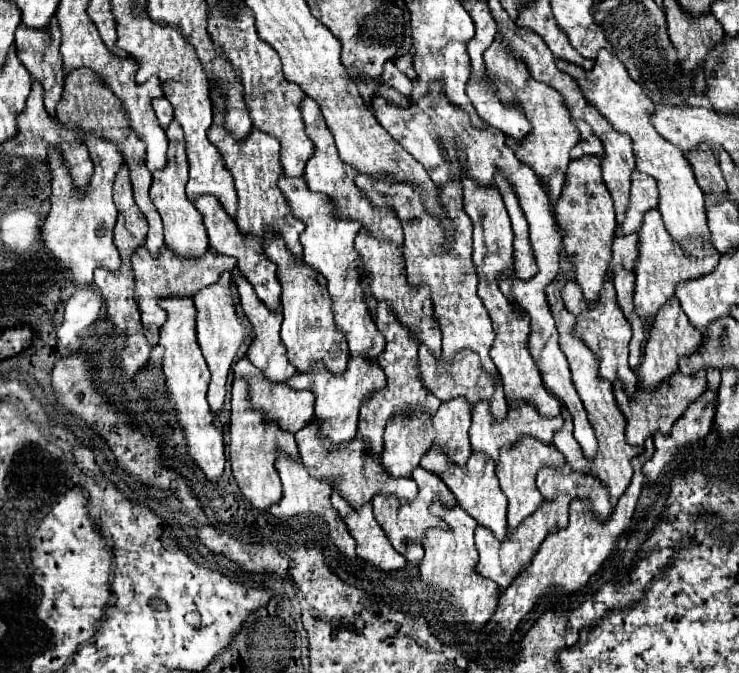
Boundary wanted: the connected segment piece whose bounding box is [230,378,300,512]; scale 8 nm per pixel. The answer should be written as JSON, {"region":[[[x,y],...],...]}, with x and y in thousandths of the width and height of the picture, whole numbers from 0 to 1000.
{"region":[[[319,565],[314,571],[314,621],[311,621],[311,689],[317,710],[322,716],[322,725],[327,734],[344,749],[344,755],[363,761],[365,749],[373,749],[379,743],[379,710],[371,695],[373,684],[373,666],[382,666],[395,681],[403,678],[403,666],[398,657],[398,645],[382,642],[371,624],[360,624],[355,612],[344,612],[338,606],[336,582],[333,582],[333,565]]]}

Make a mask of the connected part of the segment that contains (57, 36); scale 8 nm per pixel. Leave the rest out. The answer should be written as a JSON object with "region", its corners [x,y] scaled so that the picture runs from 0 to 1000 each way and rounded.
{"region":[[[68,30],[68,48],[46,48],[46,42],[30,42],[30,33],[22,48],[22,77],[35,104],[43,110],[46,119],[57,122],[60,128],[60,158],[65,169],[73,169],[76,155],[81,152],[84,131],[87,131],[87,113],[84,113],[84,83],[80,71],[83,64],[83,48],[78,36]]]}

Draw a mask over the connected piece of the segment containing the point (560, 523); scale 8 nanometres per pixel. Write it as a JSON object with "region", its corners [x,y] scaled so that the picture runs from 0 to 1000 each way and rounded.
{"region":[[[750,737],[750,743],[736,743],[733,755],[728,755],[728,761],[723,761],[723,767],[714,767],[706,779],[701,779],[701,785],[696,785],[696,790],[690,790],[690,785],[685,788],[685,802],[671,802],[671,796],[663,796],[663,790],[658,790],[658,785],[647,782],[641,796],[644,796],[644,814],[650,820],[650,832],[647,832],[647,850],[663,862],[668,862],[677,877],[687,874],[693,868],[693,862],[701,853],[704,838],[712,838],[720,832],[723,820],[731,814],[733,802],[739,799],[739,793],[747,785],[763,785],[769,779],[769,749],[771,749],[771,737]]]}

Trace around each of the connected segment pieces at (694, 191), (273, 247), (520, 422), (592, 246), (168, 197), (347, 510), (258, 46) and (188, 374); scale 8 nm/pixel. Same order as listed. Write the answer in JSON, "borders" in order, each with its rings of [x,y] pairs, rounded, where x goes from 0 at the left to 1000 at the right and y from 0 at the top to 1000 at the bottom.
{"borders":[[[[823,74],[809,77],[804,101],[793,107],[793,119],[798,128],[798,131],[790,131],[793,149],[804,155],[836,196],[847,196],[855,205],[861,250],[866,256],[880,259],[888,267],[890,285],[893,285],[890,312],[896,315],[899,333],[904,345],[912,351],[912,357],[923,363],[928,354],[950,351],[961,360],[961,342],[958,342],[955,315],[953,315],[953,288],[942,273],[942,264],[936,259],[931,238],[926,235],[926,226],[917,217],[907,214],[882,190],[880,184],[880,166],[885,166],[882,149],[850,113],[842,92]]],[[[365,342],[359,343],[356,363],[360,380],[376,397],[375,412],[382,426],[379,443],[383,456],[379,499],[384,514],[390,517],[392,538],[406,553],[414,553],[425,538],[436,538],[447,553],[463,556],[474,523],[468,499],[463,499],[463,493],[452,487],[452,464],[447,464],[447,437],[441,434],[441,413],[414,395],[410,386],[403,386],[387,368],[384,357]]],[[[652,597],[644,600],[639,606],[639,633],[636,633],[636,657],[639,666],[647,672],[660,675],[666,684],[674,684],[674,672],[682,660],[696,660],[698,654],[709,651],[709,648],[723,648],[736,660],[747,660],[747,645],[760,636],[763,624],[758,618],[750,621],[739,621],[739,618],[728,618],[728,612],[723,612],[720,600],[701,600],[701,606],[690,606],[685,615],[685,624],[668,624],[668,618],[663,618],[663,600]]],[[[789,232],[771,241],[758,297],[752,303],[752,321],[769,345],[766,371],[771,374],[771,386],[779,392],[779,419],[788,425],[790,443],[801,449],[809,443],[828,386],[828,357],[834,339],[828,291],[812,262],[809,232]]],[[[233,178],[233,184],[225,193],[227,202],[227,232],[230,244],[225,244],[225,253],[208,256],[208,267],[203,276],[203,297],[214,309],[219,330],[222,330],[222,354],[225,366],[233,368],[244,383],[271,383],[281,371],[281,348],[273,330],[273,318],[252,297],[252,267],[254,267],[254,244],[252,244],[252,223],[246,208],[246,190],[241,190],[241,181]]],[[[449,731],[449,749],[460,761],[474,793],[482,799],[482,823],[490,832],[498,832],[501,838],[522,850],[549,841],[549,829],[533,817],[528,802],[522,802],[522,790],[517,790],[517,782],[509,776],[503,749],[474,755],[474,749],[468,749],[468,743],[457,737],[457,731]]],[[[327,6],[327,24],[322,30],[311,30],[311,24],[295,24],[295,18],[281,15],[281,51],[287,53],[290,65],[300,71],[309,83],[311,95],[325,107],[333,155],[341,175],[341,184],[360,199],[368,199],[379,208],[379,241],[387,262],[409,262],[417,235],[425,229],[425,214],[411,196],[411,178],[406,169],[406,152],[411,137],[392,125],[382,113],[382,98],[376,95],[376,77],[365,71],[365,65],[355,65],[349,51],[344,48],[344,24]]],[[[233,440],[230,446],[219,446],[219,458],[225,458],[225,481],[217,487],[217,511],[222,514],[222,556],[225,556],[225,574],[230,579],[230,600],[238,606],[241,612],[241,624],[244,633],[249,639],[249,648],[254,654],[254,678],[276,698],[276,704],[284,713],[295,713],[303,701],[303,648],[300,642],[290,633],[290,618],[284,612],[281,594],[279,594],[279,582],[281,582],[281,568],[284,568],[284,550],[276,538],[276,529],[271,523],[271,514],[265,508],[265,458],[260,443],[249,440]]]]}

